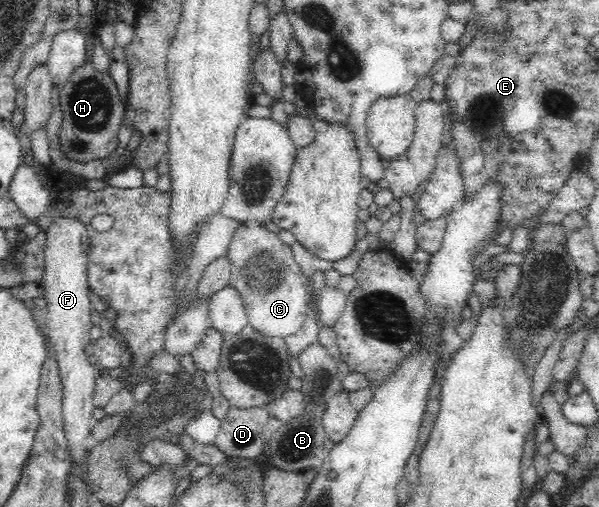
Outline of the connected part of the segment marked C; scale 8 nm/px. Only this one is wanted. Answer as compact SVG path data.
M258 223L242 224L236 229L226 256L230 258L229 285L241 295L248 324L267 337L296 336L306 321L309 294L290 246L281 242L274 231L270 232Z

